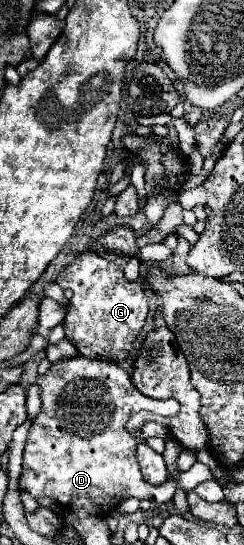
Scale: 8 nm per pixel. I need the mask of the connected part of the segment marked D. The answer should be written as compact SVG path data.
M83 356L71 358L71 360L61 360L61 362L51 364L51 370L47 374L37 376L37 384L41 386L41 392L39 392L41 394L41 412L37 414L37 418L29 430L29 438L27 438L25 452L23 452L23 472L19 478L19 488L31 492L33 498L49 496L67 510L85 510L95 516L107 516L113 508L117 508L129 496L135 496L139 500L147 498L155 504L161 504L161 502L169 502L173 498L173 494L177 492L177 488L183 488L185 492L189 492L197 484L213 478L211 470L201 462L195 462L189 470L179 472L177 480L173 476L169 476L159 486L147 482L141 476L139 462L135 458L137 440L135 440L135 436L129 434L125 424L139 410L151 410L159 416L173 416L179 412L179 402L175 402L173 398L153 400L153 398L139 394L131 382L129 374L125 370L121 370L115 362L89 360Z

